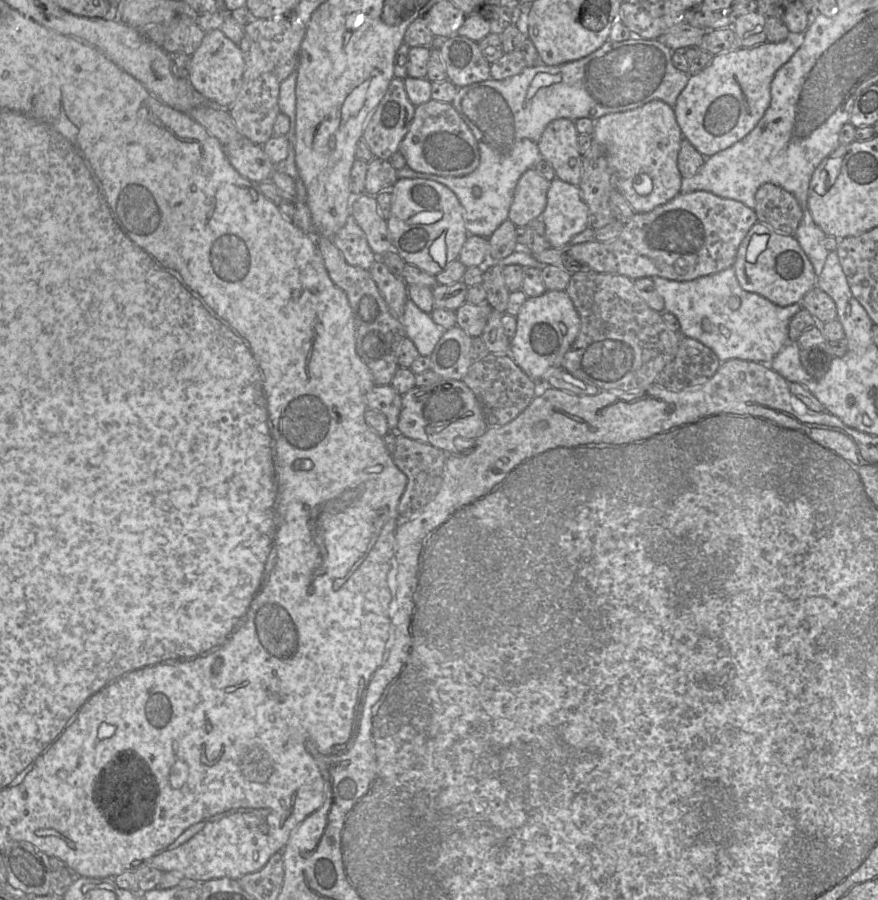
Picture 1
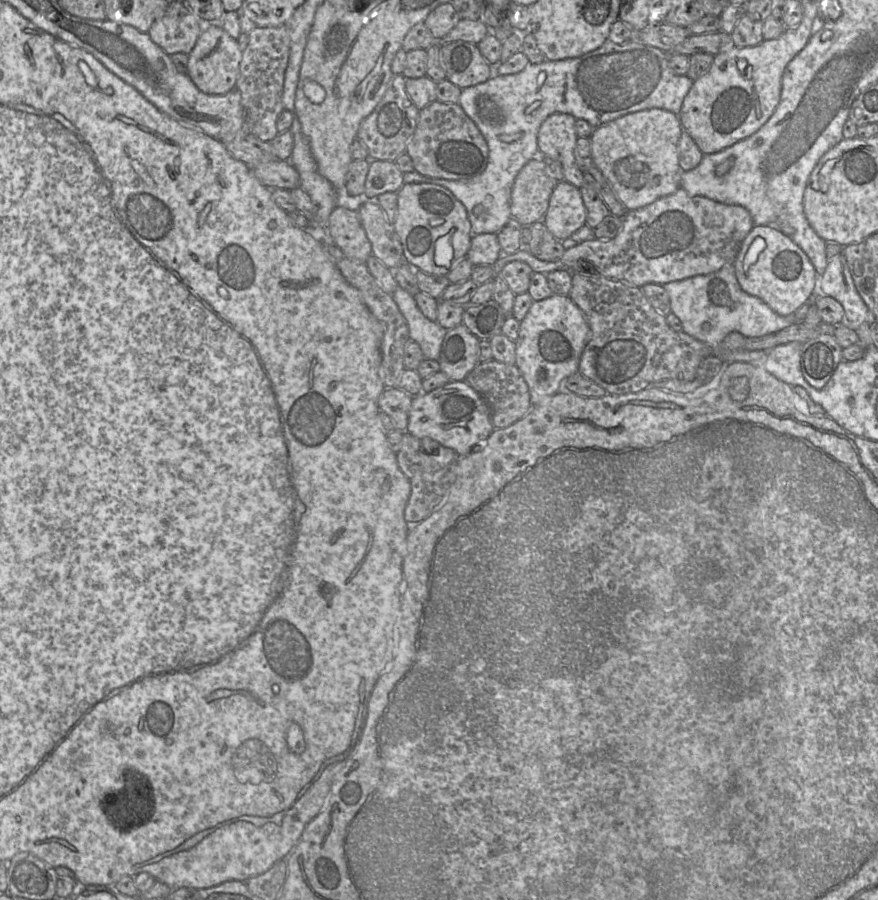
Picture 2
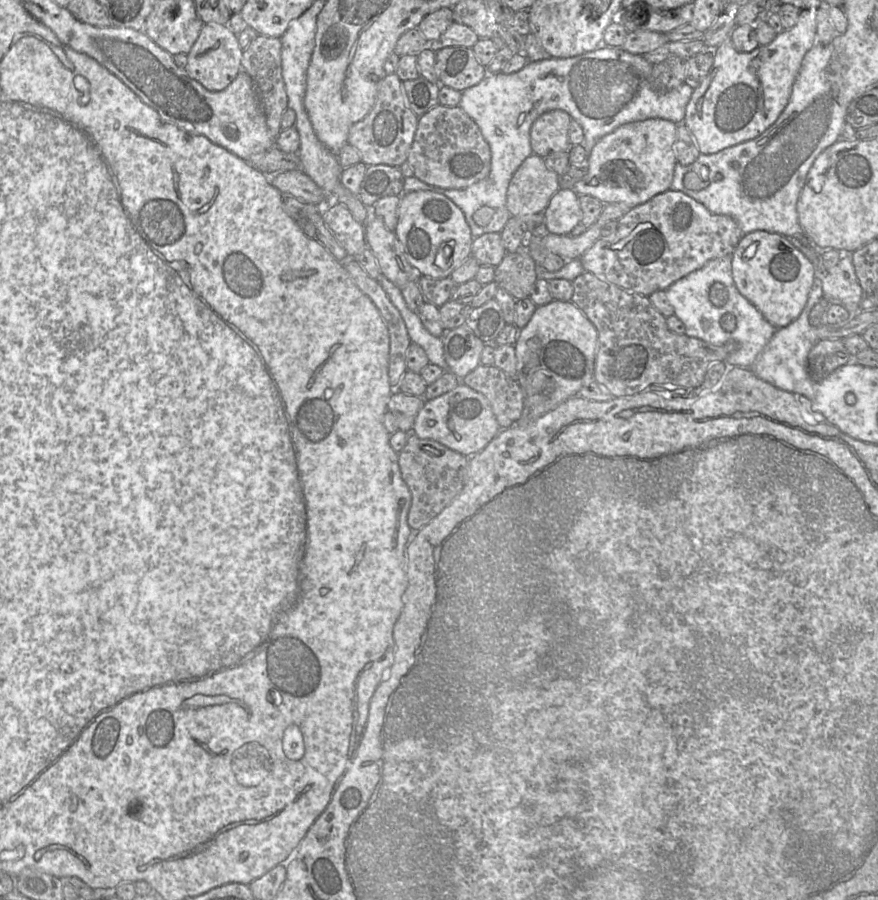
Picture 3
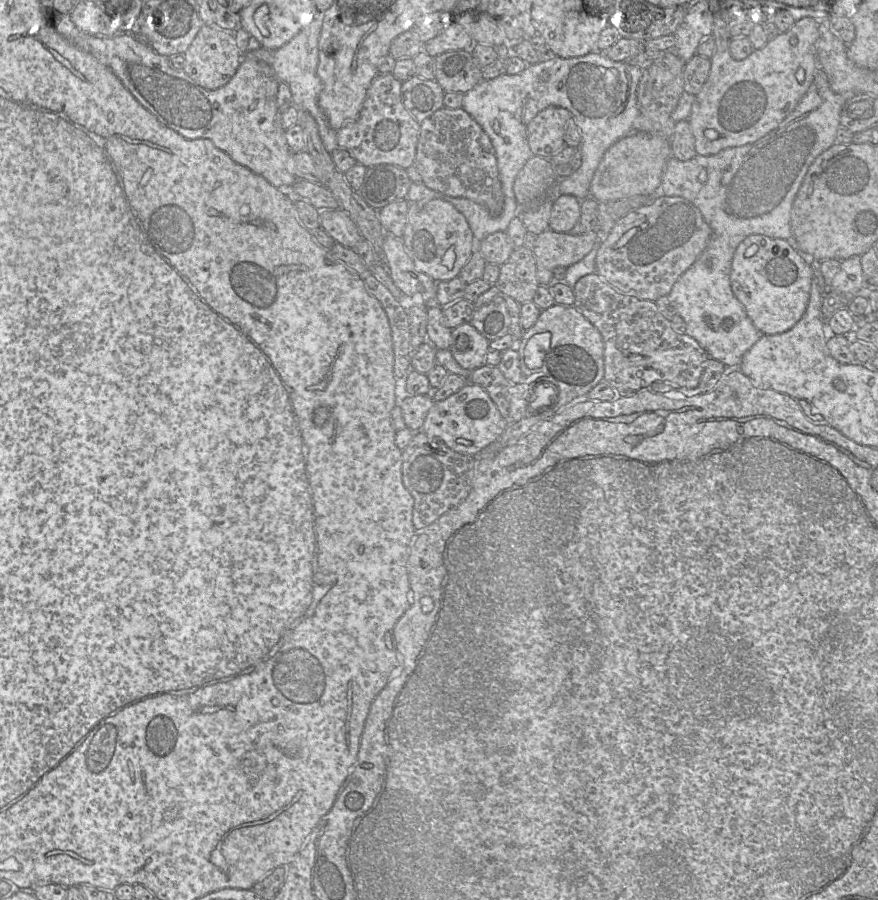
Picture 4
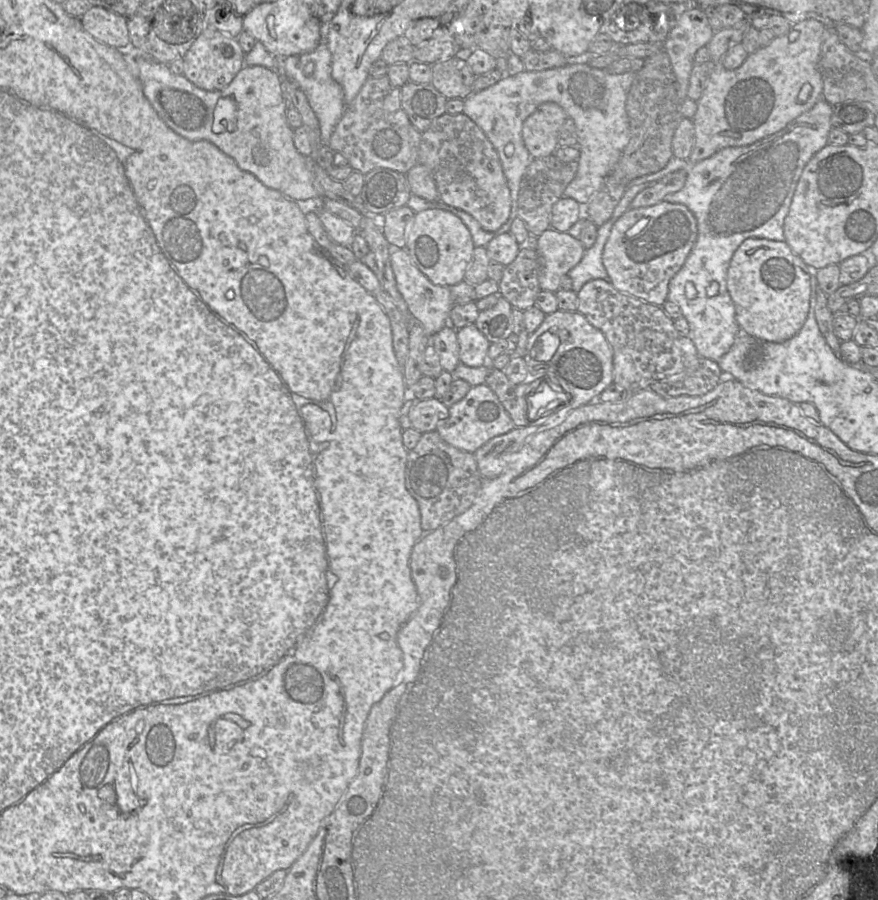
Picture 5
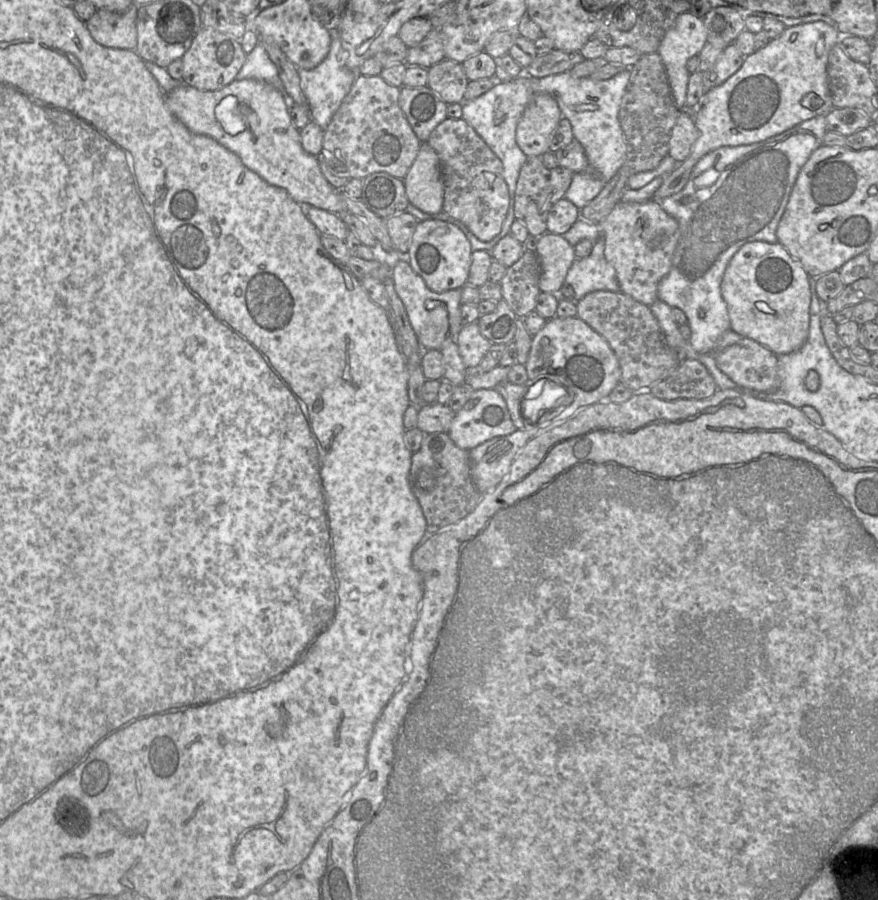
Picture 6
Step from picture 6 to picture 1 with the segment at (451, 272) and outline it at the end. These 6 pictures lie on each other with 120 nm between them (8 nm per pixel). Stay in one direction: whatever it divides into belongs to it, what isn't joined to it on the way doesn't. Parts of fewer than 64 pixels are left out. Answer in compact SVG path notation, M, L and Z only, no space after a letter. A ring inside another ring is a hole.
M398 179L391 188L392 207L387 220L393 249L408 264L416 266L431 275L438 275L451 262L458 260L460 251L469 236L463 218L463 208L458 197L447 186L428 179Z

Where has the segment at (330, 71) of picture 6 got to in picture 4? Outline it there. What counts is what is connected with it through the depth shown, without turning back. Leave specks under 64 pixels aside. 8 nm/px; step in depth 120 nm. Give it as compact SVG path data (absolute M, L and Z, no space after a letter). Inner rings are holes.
M318 11L313 21L289 42L274 51L272 68L280 81L285 82L292 94L293 104L301 110L308 111L316 120L319 135L325 149L331 154L337 147L337 131L329 125L328 118L318 104L318 97L323 84L317 75L319 62L319 38L323 24L324 12Z

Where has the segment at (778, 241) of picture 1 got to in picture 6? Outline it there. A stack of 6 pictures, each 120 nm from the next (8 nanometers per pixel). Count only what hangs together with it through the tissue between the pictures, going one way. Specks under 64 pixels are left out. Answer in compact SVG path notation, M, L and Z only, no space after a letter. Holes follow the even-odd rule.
M754 241L743 245L730 260L721 282L730 329L782 355L806 341L810 321L810 276L779 242Z

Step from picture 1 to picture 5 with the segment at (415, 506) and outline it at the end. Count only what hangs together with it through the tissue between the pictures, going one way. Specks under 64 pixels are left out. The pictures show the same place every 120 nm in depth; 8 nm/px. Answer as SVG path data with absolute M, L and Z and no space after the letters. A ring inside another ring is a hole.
M436 431L423 433L417 445L408 452L406 488L418 503L423 531L433 531L468 509L478 494L482 480L474 453L451 446Z

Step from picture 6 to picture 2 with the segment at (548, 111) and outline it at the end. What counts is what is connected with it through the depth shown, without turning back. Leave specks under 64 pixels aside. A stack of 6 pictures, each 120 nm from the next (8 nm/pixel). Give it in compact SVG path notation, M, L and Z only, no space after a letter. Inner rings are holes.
M554 113L541 124L537 144L541 157L550 157L561 163L565 181L581 188L585 184L579 167L576 142L576 118L567 113Z

